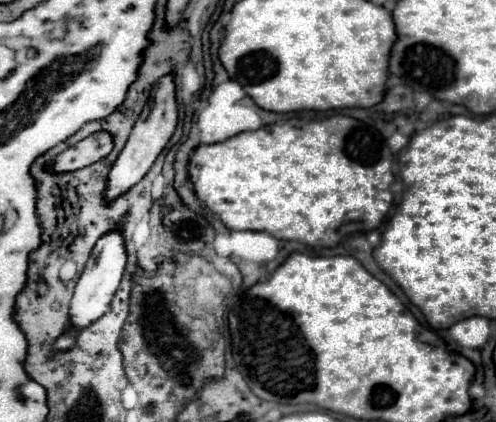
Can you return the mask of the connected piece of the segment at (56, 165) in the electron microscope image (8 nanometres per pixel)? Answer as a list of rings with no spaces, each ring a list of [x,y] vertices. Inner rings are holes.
[[[100,131],[62,151],[46,169],[50,169],[50,173],[78,171],[104,159],[110,151],[112,151],[112,135]]]

